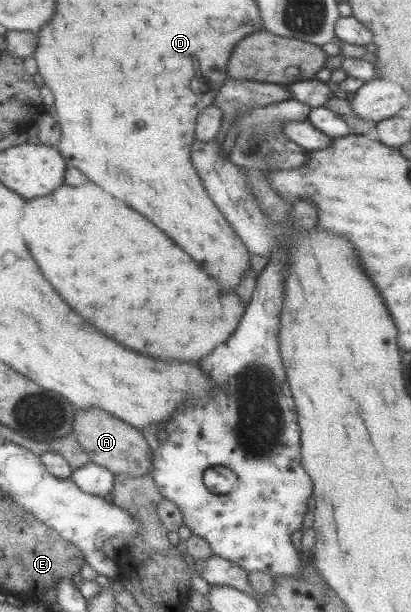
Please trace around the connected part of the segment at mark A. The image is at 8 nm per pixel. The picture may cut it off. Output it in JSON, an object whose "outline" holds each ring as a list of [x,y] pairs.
{"outline":[[[77,409],[72,417],[72,436],[87,454],[88,461],[95,462],[113,475],[124,473],[131,477],[149,474],[151,451],[140,431],[128,426],[119,418],[100,409]]]}

